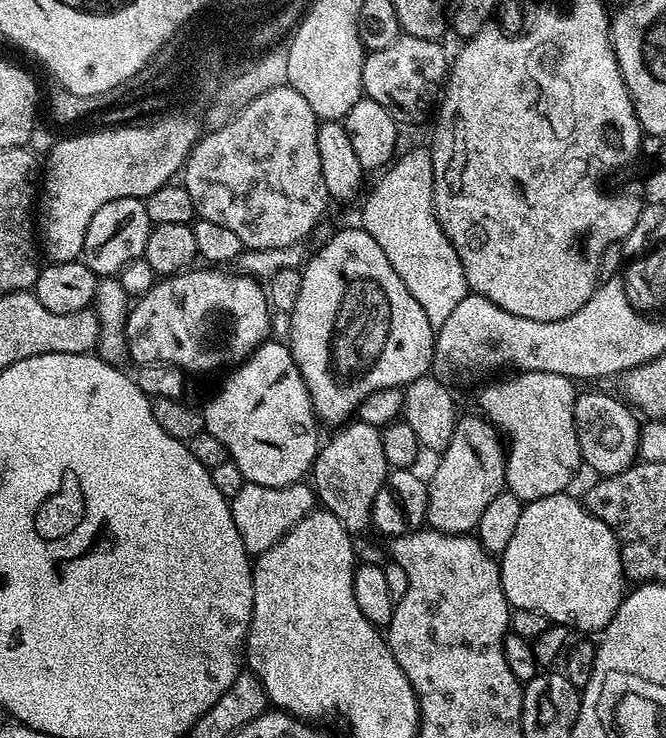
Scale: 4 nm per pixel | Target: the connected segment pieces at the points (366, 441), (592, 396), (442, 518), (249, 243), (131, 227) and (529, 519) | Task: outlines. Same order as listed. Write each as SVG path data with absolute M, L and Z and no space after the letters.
M359 418L337 427L333 432L336 433L332 440L325 439L321 443L316 463L312 465L310 480L317 501L342 522L347 532L357 534L364 527L369 527L374 498L378 498L378 490L390 471L382 450L382 434L380 429Z
M581 391L574 402L574 430L578 434L578 450L583 467L593 468L597 477L617 476L622 470L637 463L642 424L636 419L638 419L637 413L623 399L615 400L608 392Z
M464 415L457 419L450 446L439 453L432 480L427 481L427 527L434 532L449 532L455 536L471 533L482 518L482 510L490 506L498 493L505 491L506 444L501 433L479 415Z
M288 84L259 95L224 126L200 136L184 161L182 183L194 201L197 217L228 227L242 238L245 249L274 250L304 242L330 205L318 158L318 117L310 102Z
M118 198L114 202L106 202L106 206L102 206L102 210L98 210L88 223L82 263L97 277L115 277L127 264L143 257L152 226L144 200Z
M563 491L550 498L529 500L524 504L514 535L506 550L498 556L502 590L513 609L538 610L553 625L565 624L568 628L577 628L580 634L600 634L614 618L626 595L620 541L613 528L594 518L594 514L590 514L577 497L575 500L568 495L567 491Z

